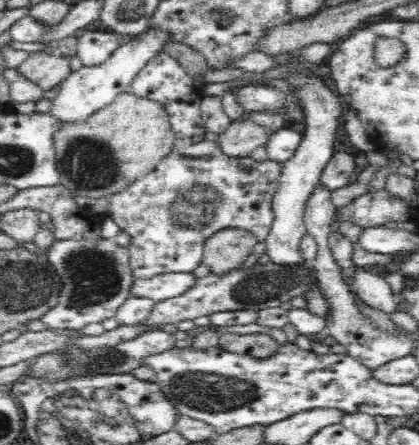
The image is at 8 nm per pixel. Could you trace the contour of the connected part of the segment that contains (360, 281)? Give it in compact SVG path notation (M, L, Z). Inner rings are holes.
M361 269L352 275L350 289L375 310L383 310L389 315L398 311L398 302L391 292L391 286L379 275Z

